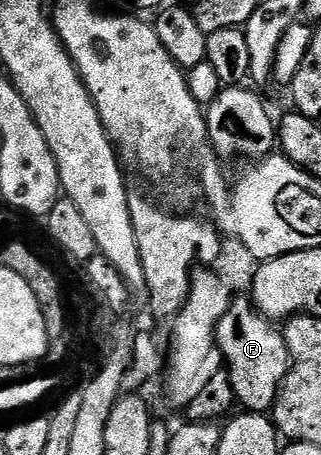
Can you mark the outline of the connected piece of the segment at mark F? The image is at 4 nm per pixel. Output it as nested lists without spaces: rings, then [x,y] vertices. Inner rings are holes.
[[[247,298],[229,302],[225,312],[216,323],[216,347],[218,355],[224,358],[228,366],[226,378],[228,386],[232,388],[232,394],[237,404],[241,403],[243,410],[248,413],[264,413],[271,408],[276,401],[276,395],[280,392],[280,382],[284,380],[284,374],[289,369],[288,342],[279,330],[275,331],[273,324],[265,319],[255,306]]]

